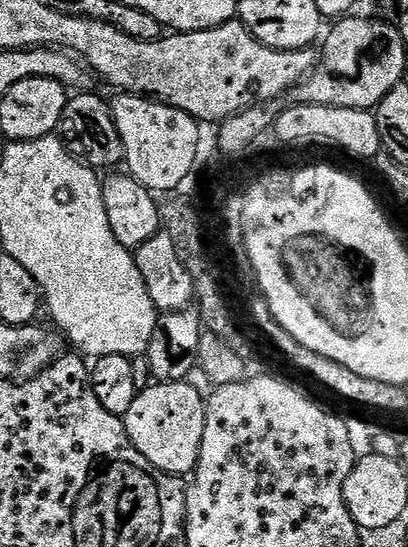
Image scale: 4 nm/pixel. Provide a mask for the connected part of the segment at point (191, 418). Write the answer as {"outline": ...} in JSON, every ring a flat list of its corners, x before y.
{"outline":[[161,381,146,384,127,410,127,424,133,440,170,470,192,470,201,457,203,431,207,427,207,397,184,381]]}

